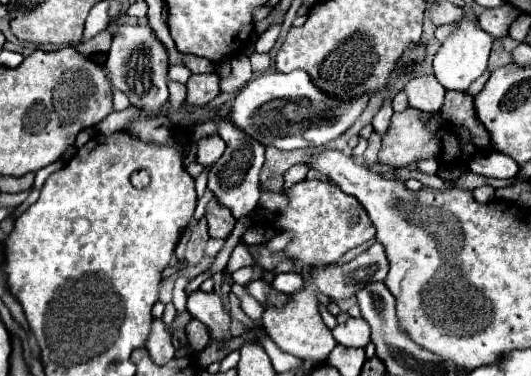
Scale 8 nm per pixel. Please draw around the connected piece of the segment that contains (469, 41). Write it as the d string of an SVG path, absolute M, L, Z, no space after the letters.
M462 16L454 22L454 32L440 44L434 56L434 76L446 90L468 90L468 86L482 76L488 64L488 54L492 48L492 36L478 26L476 16Z

